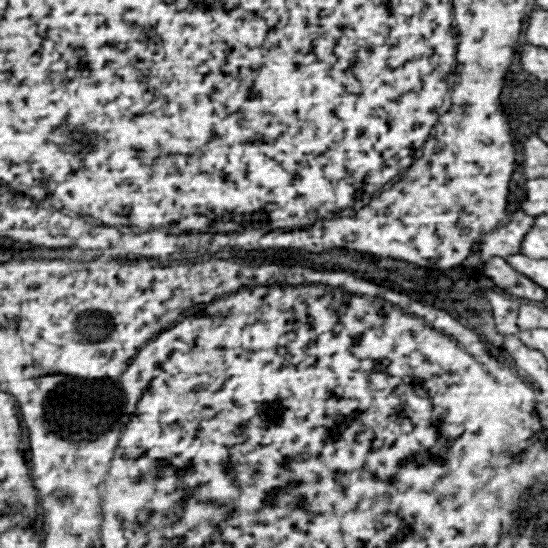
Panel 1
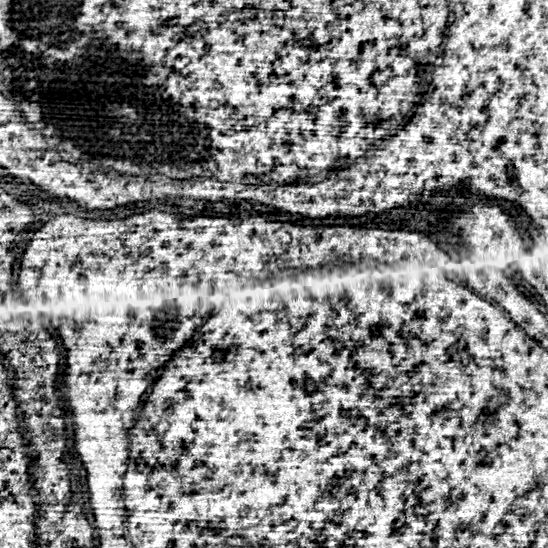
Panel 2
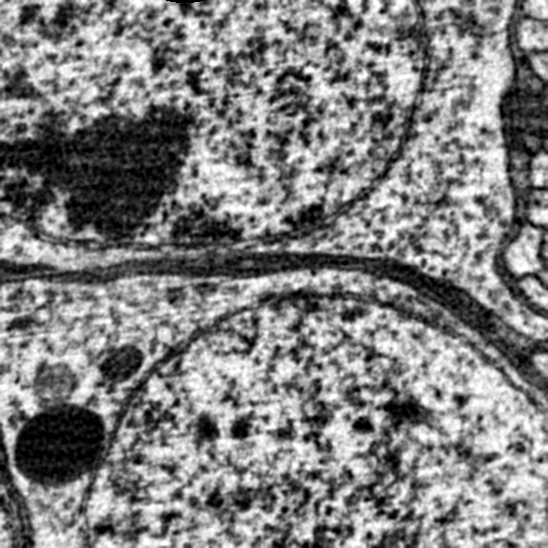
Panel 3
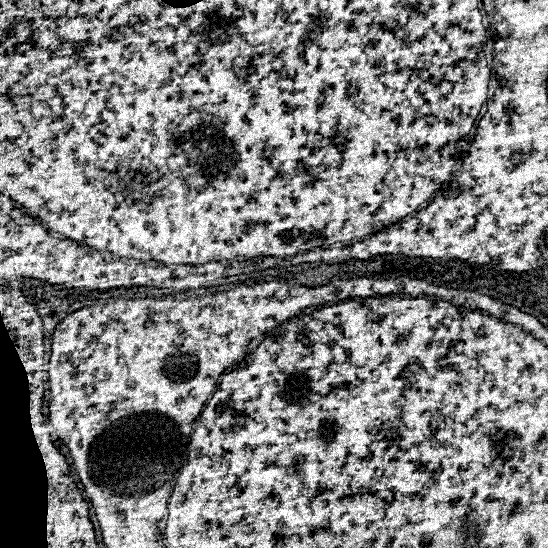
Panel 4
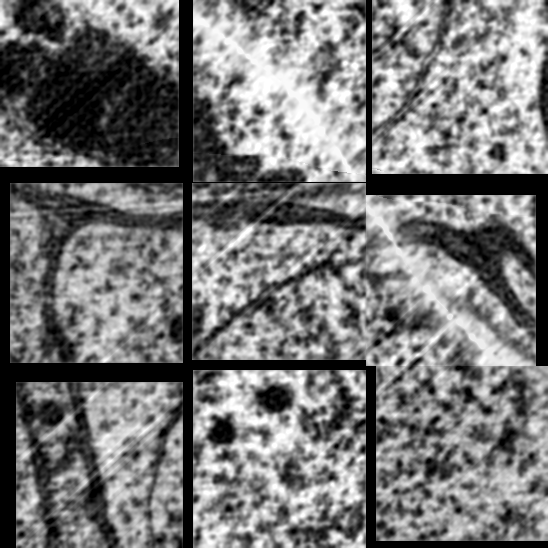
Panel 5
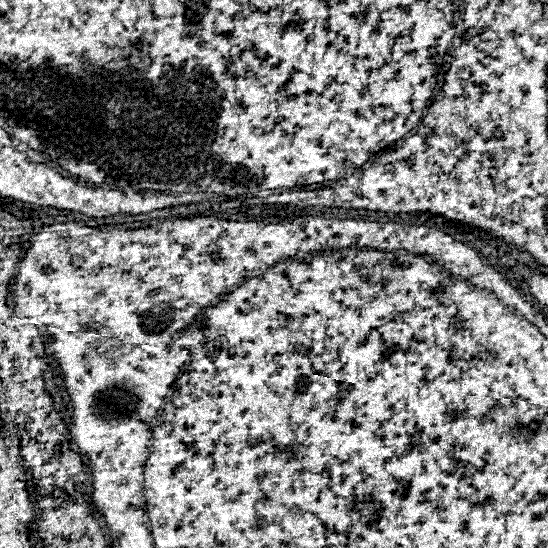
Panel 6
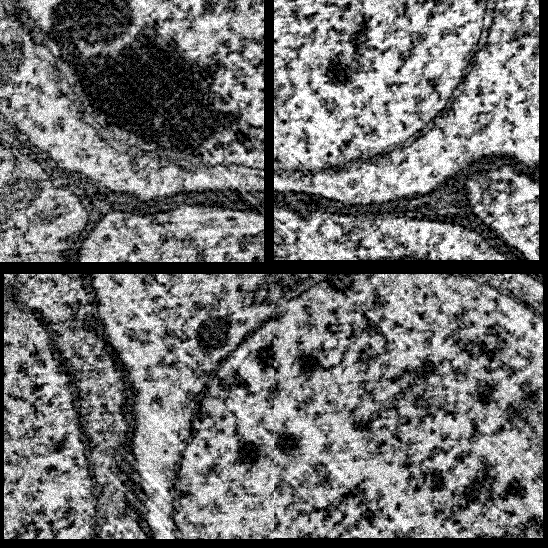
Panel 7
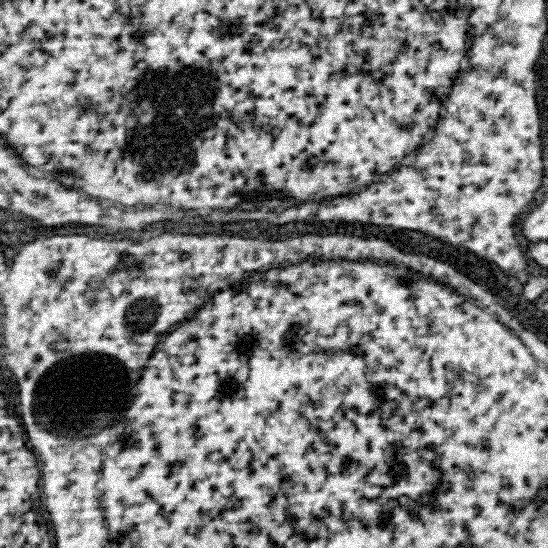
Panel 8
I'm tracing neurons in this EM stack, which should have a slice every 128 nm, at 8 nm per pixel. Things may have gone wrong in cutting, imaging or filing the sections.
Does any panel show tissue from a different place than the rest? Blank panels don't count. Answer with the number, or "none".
none

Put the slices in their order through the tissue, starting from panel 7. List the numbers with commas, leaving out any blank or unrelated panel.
7, 2, 5, 6, 3, 8, 4, 1

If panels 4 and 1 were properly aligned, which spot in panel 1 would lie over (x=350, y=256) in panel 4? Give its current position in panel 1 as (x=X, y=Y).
(x=290, y=238)

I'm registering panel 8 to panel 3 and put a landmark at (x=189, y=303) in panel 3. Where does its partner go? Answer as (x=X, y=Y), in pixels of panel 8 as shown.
(x=219, y=259)

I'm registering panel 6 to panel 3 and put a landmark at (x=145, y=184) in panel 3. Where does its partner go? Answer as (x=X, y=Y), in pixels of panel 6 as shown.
(x=179, y=137)

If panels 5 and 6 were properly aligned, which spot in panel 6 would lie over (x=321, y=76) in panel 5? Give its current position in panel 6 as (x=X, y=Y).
(x=330, y=76)

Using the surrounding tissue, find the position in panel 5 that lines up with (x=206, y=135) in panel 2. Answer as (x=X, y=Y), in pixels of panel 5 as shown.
(x=216, y=139)

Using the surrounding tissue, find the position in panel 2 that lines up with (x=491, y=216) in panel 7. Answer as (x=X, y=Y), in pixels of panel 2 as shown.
(x=445, y=222)

